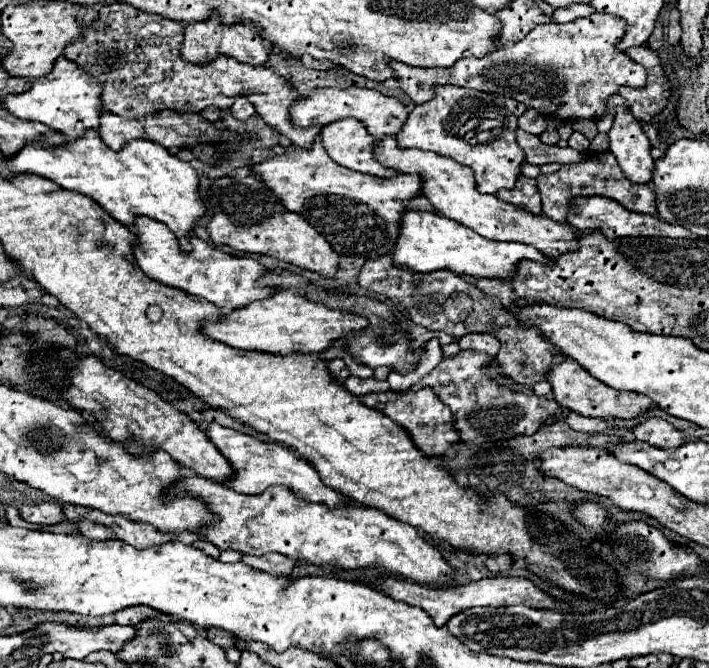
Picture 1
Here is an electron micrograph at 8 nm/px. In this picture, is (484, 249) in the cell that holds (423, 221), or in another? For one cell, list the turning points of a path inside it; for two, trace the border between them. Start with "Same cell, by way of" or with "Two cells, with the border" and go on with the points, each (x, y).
Same cell, by way of (423, 241), (436, 254)

